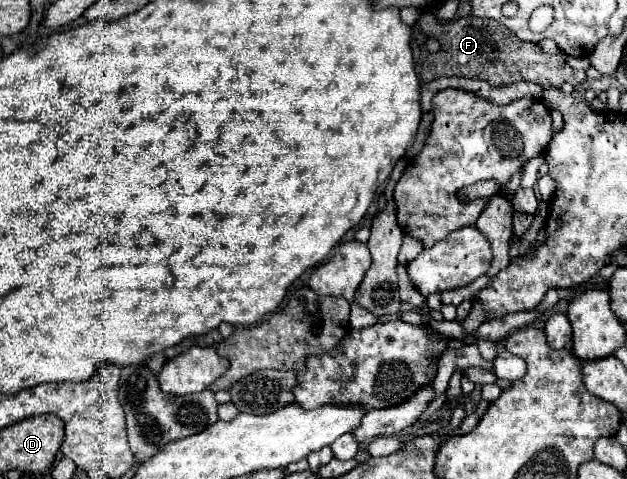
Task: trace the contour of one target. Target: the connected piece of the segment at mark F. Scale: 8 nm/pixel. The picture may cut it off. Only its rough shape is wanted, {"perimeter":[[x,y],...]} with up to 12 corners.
{"perimeter":[[486,18],[424,28],[440,50],[426,54],[420,80],[460,76],[542,88],[584,70],[544,54]]}

